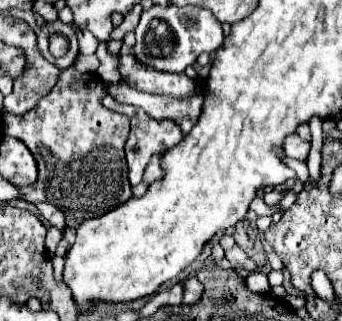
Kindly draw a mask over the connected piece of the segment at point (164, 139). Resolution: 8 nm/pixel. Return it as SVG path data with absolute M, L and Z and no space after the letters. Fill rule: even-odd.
M104 96L102 104L114 112L126 114L132 120L130 138L126 142L126 160L130 184L136 186L142 182L142 174L150 158L154 154L164 154L166 150L174 148L184 138L184 134L172 122L154 122L146 116L144 110L118 104L110 96Z

